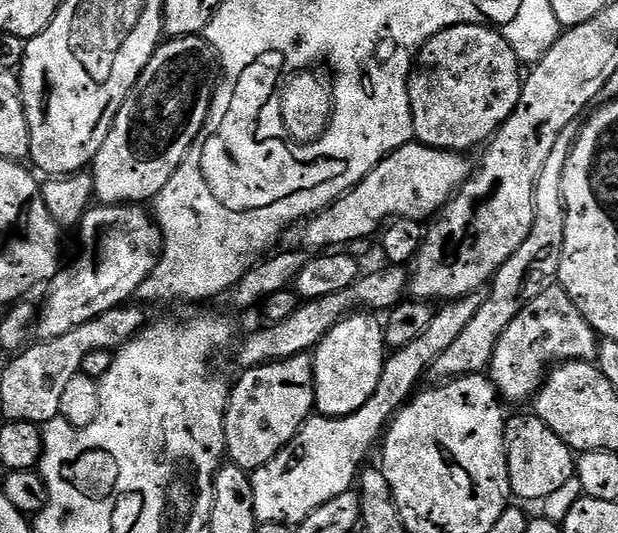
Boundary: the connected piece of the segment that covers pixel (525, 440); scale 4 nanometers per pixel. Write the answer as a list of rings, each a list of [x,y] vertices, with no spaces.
[[[534,414],[509,415],[505,419],[504,445],[512,495],[517,501],[543,502],[550,498],[550,494],[554,494],[554,490],[560,489],[576,475],[577,457],[572,449],[566,446],[566,442],[562,442],[562,438],[558,438],[558,434],[554,434],[554,430],[550,430],[550,426],[546,426],[546,422]]]

